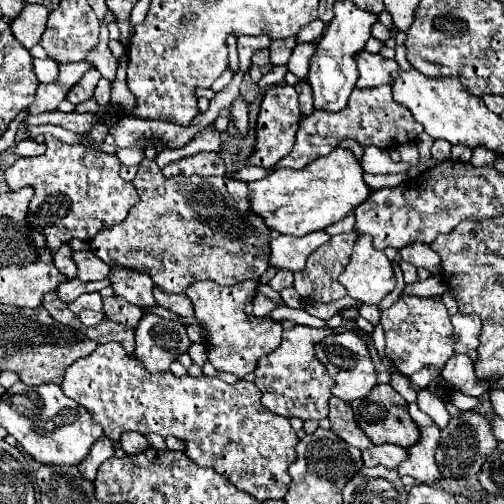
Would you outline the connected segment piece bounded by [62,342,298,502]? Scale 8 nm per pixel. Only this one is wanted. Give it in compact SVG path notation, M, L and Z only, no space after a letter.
M116 342L98 344L98 348L80 360L76 360L64 374L62 390L68 398L72 398L78 406L86 408L94 422L102 426L104 434L114 442L120 440L120 434L126 430L136 430L140 434L160 434L174 436L184 442L184 454L194 460L198 466L214 468L218 474L226 476L236 488L248 492L256 500L280 500L288 492L290 478L288 466L296 460L296 432L292 430L288 418L272 414L260 402L260 390L254 382L238 380L236 384L226 384L220 378L200 376L194 378L174 376L172 372L150 374L146 366L134 356L124 352L124 348Z

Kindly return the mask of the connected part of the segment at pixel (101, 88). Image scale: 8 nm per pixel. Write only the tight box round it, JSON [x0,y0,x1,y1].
[94,82,111,105]

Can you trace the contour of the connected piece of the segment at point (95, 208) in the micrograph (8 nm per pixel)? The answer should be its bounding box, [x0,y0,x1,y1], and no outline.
[4,134,138,254]

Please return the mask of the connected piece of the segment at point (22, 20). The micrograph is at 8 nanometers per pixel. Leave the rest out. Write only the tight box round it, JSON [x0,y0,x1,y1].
[10,4,48,50]

